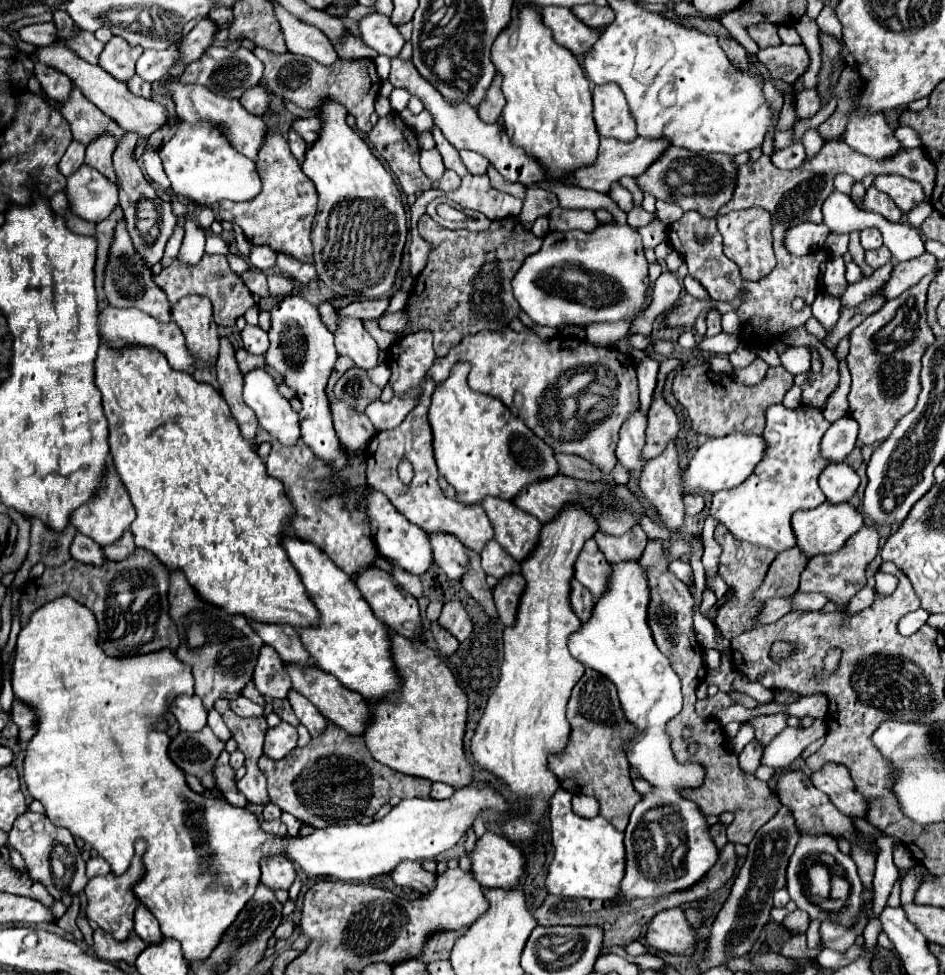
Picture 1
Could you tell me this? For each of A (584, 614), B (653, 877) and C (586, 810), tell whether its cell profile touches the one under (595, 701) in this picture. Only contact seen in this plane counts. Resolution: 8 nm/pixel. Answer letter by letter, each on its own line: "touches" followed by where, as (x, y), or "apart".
A: apart
B: touches (615, 690)
C: touches (591, 797)

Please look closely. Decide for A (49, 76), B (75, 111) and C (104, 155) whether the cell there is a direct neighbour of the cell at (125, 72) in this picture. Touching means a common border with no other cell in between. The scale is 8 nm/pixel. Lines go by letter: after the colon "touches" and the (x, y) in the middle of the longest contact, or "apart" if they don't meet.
A: apart
B: apart
C: apart

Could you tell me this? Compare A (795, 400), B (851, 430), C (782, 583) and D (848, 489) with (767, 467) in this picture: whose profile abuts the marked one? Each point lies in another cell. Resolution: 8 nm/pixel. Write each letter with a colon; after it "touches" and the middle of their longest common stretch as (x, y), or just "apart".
A: touches (790, 408)
B: touches (820, 444)
C: touches (786, 549)
D: touches (819, 484)

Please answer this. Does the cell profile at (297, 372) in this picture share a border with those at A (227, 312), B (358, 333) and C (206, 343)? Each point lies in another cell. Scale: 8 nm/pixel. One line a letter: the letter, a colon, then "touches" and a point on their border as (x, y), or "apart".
A: apart
B: touches (335, 344)
C: apart

